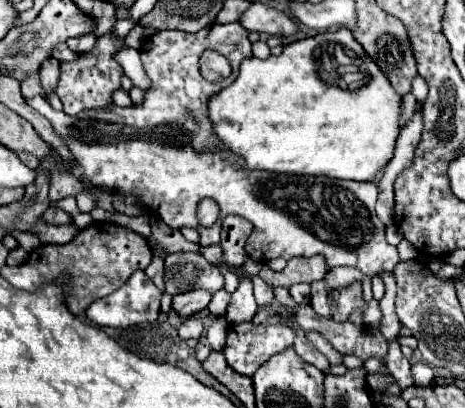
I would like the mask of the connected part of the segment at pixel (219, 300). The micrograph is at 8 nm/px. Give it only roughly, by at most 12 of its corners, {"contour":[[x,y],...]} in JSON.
{"contour":[[226,289],[214,293],[210,313],[214,317],[224,315],[230,293]]}

